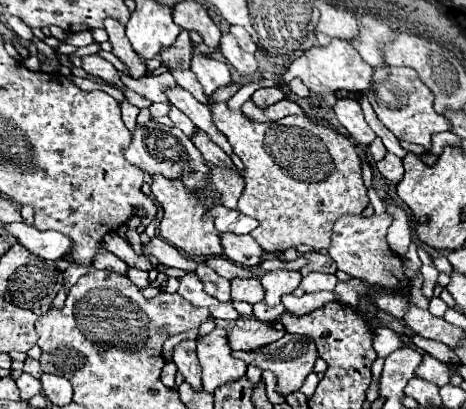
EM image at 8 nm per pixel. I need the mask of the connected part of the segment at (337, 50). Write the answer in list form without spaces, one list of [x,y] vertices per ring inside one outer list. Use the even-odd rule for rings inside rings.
[[[332,40],[328,46],[314,46],[310,50],[306,50],[300,58],[296,58],[290,68],[286,70],[286,74],[274,78],[274,80],[260,80],[260,82],[254,82],[254,84],[244,84],[226,104],[230,110],[240,110],[240,106],[250,100],[250,96],[254,94],[256,88],[262,88],[262,86],[276,86],[280,82],[288,82],[292,80],[294,76],[298,76],[310,92],[318,94],[318,96],[328,96],[328,94],[334,94],[338,90],[348,90],[348,92],[364,92],[368,86],[370,86],[370,78],[372,78],[372,66],[368,66],[360,54],[356,52],[356,48],[350,44],[350,42],[344,42],[344,40]]]

